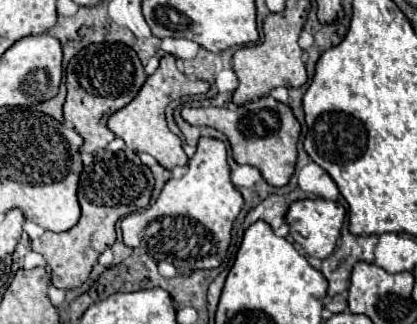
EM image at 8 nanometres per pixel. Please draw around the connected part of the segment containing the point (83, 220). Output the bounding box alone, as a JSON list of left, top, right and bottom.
[32,150,154,290]

